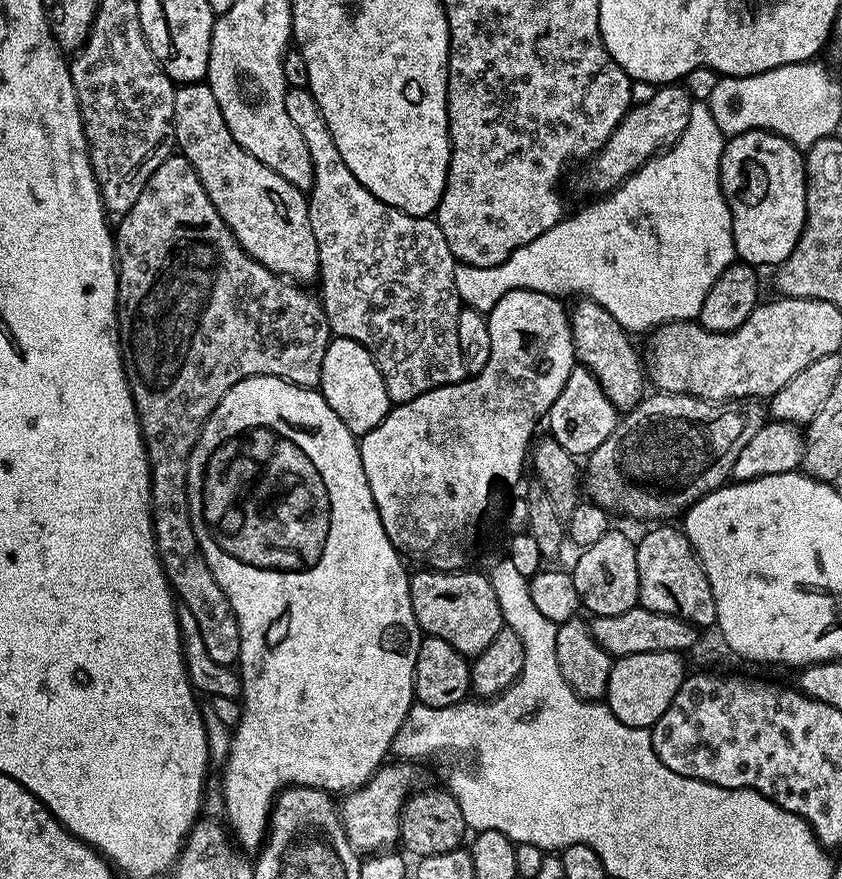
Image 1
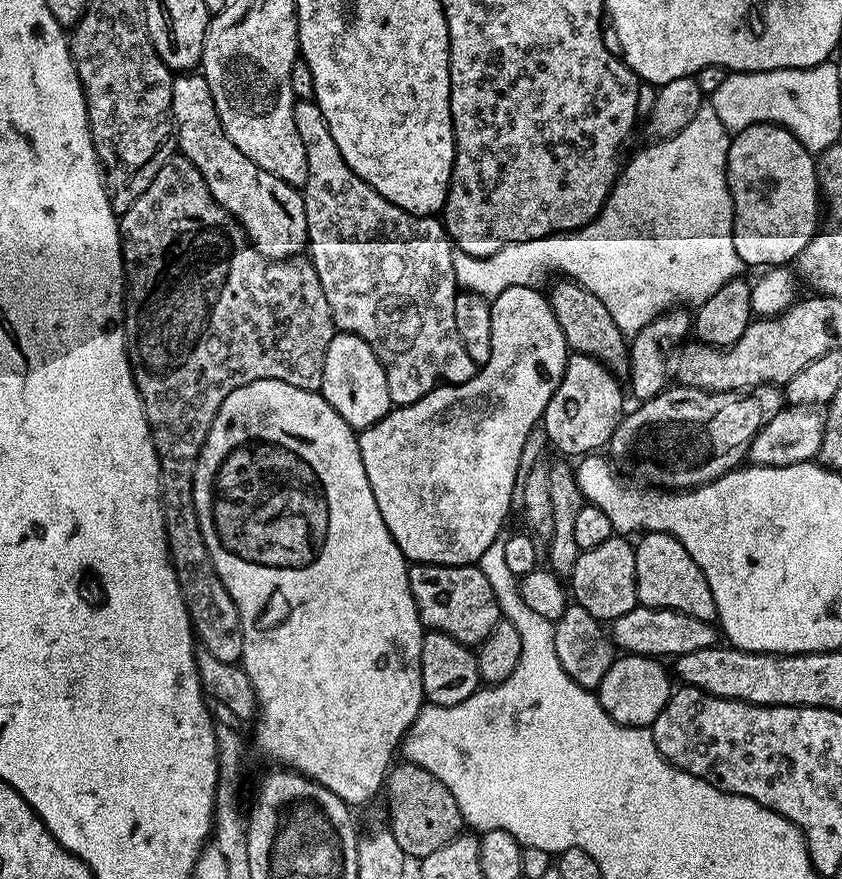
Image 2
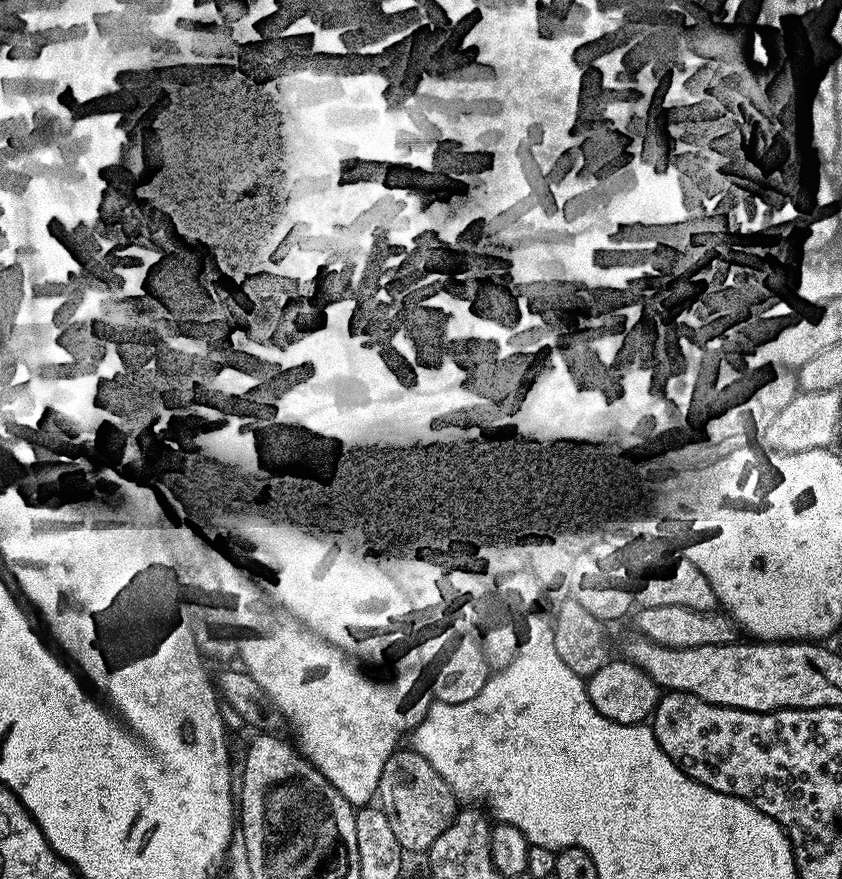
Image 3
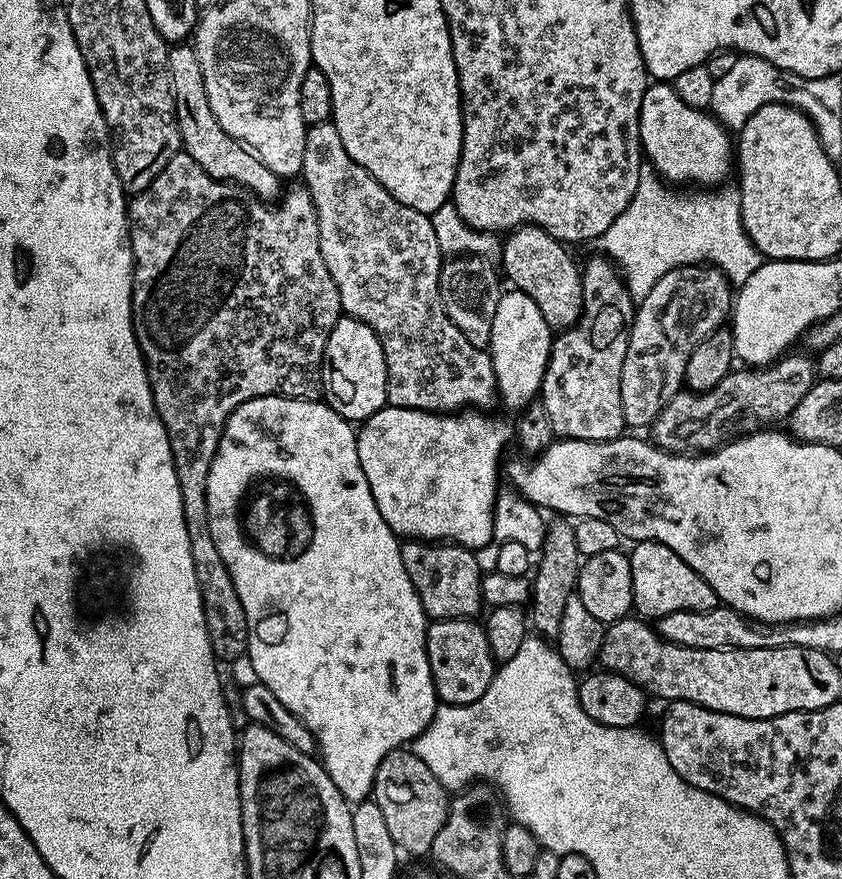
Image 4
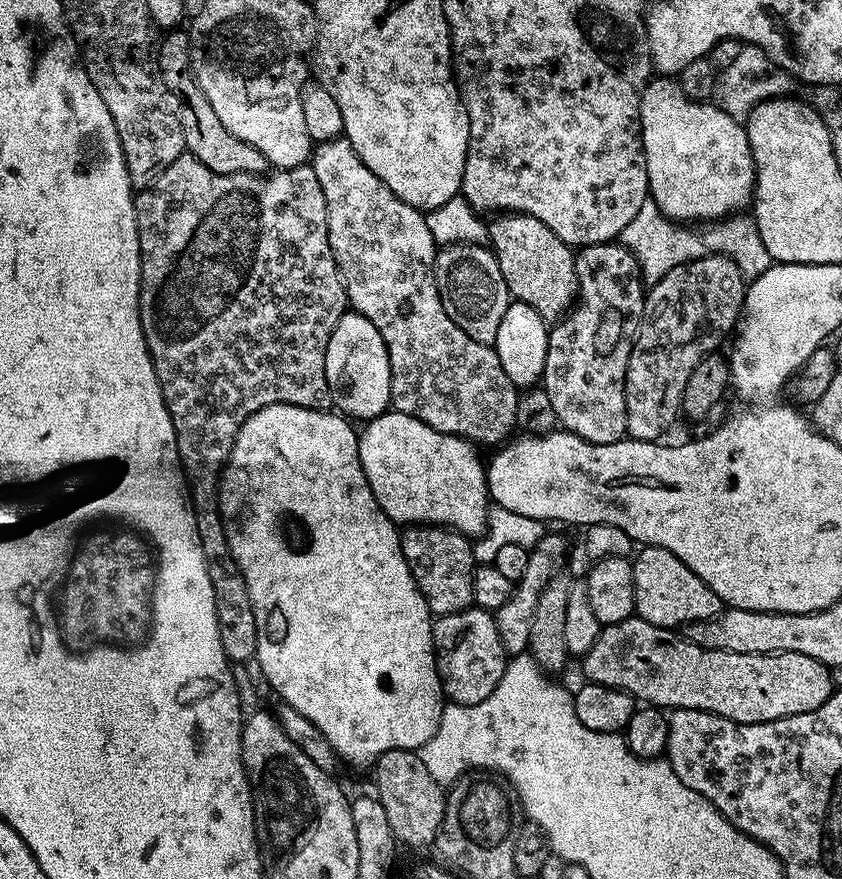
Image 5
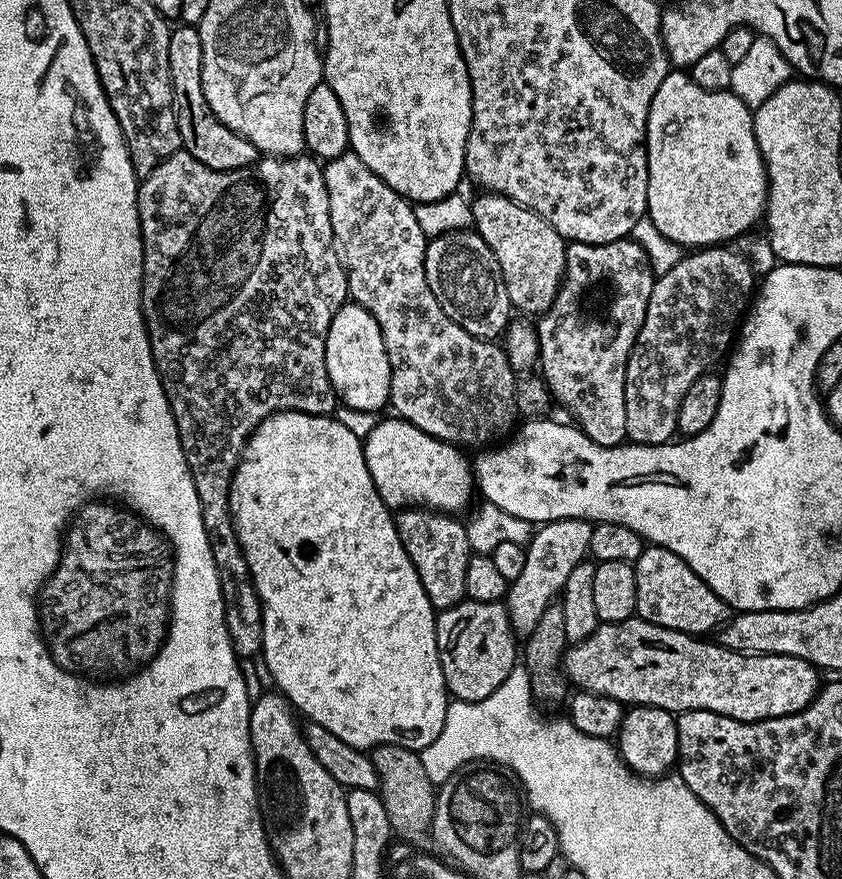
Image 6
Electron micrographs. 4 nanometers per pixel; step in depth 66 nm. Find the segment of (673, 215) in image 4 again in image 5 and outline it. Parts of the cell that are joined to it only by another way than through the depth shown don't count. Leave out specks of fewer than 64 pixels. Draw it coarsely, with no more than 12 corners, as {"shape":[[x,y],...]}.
{"shape":[[654,203],[619,243],[645,285],[703,256],[728,256],[745,281],[774,261],[748,214],[695,227]]}

